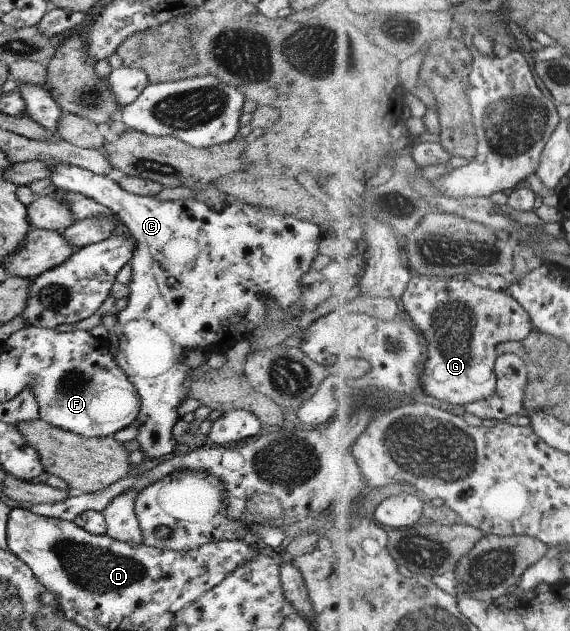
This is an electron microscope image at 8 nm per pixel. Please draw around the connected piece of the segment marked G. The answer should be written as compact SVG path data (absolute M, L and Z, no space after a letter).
M413 273L405 294L402 296L401 307L409 317L413 326L422 334L426 344L428 360L425 361L424 372L421 375L420 392L455 404L455 406L469 406L475 401L483 400L495 394L498 383L497 361L501 354L497 354L497 346L515 338L527 338L533 332L534 322L528 310L508 291L497 292L477 286L469 278L421 278Z

